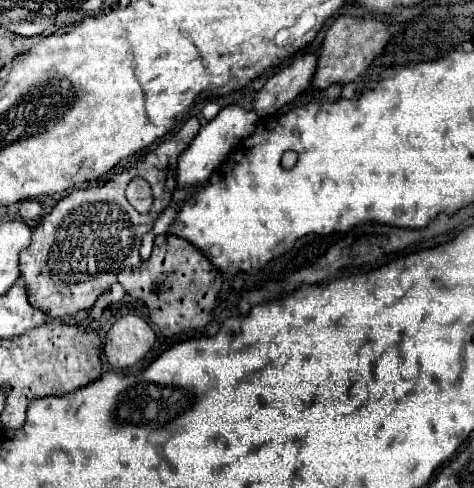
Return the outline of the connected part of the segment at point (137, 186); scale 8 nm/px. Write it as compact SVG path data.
M134 177L126 189L126 197L130 201L130 205L136 211L150 211L154 197L152 197L152 187L148 185L148 181L144 181L142 177Z

